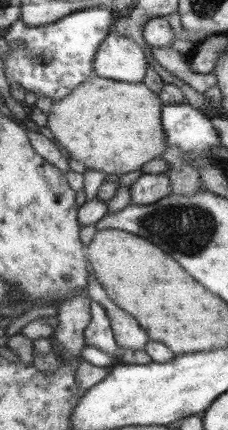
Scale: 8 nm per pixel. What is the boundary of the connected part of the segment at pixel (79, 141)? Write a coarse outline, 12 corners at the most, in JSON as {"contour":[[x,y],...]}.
{"contour":[[95,74],[47,126],[120,177],[167,150],[159,96]]}

